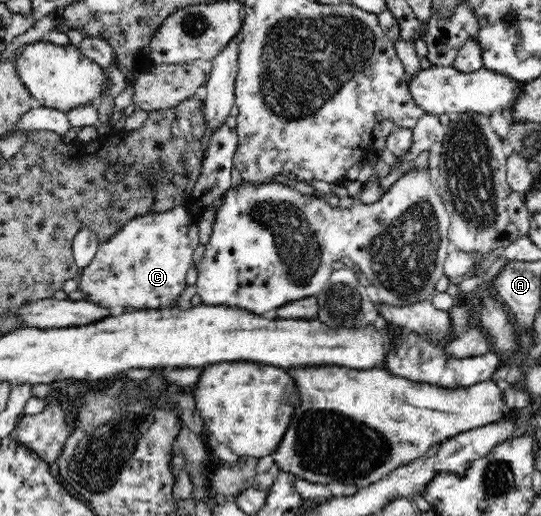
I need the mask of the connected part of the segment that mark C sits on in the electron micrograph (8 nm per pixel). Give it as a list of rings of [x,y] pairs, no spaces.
[[[222,124],[220,128],[213,130],[209,140],[200,176],[190,194],[190,201],[184,205],[178,205],[166,212],[154,212],[145,216],[138,216],[124,224],[108,240],[97,248],[96,256],[87,268],[81,269],[78,276],[80,280],[79,291],[88,293],[87,301],[102,305],[103,308],[132,307],[132,310],[158,310],[178,307],[178,298],[186,290],[186,275],[192,270],[192,254],[198,248],[198,222],[204,211],[211,209],[213,202],[218,200],[226,190],[232,186],[230,172],[232,172],[233,156],[238,146],[239,136],[237,130]]]

